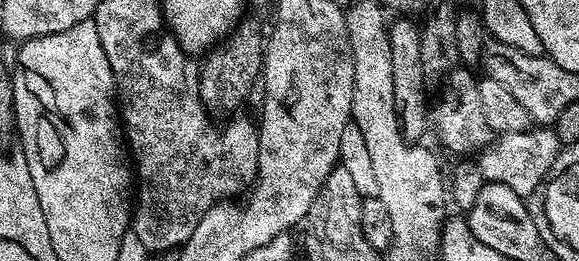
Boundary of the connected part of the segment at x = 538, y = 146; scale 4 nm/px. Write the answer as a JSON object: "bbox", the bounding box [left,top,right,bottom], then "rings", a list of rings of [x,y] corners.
{"bbox":[477,127,560,199],"rings":[[[535,127],[525,133],[500,133],[486,149],[478,154],[477,164],[484,182],[505,183],[505,187],[513,187],[517,195],[527,199],[530,198],[530,193],[540,192],[541,186],[546,182],[549,171],[557,159],[560,148],[559,137],[551,127]]]}

